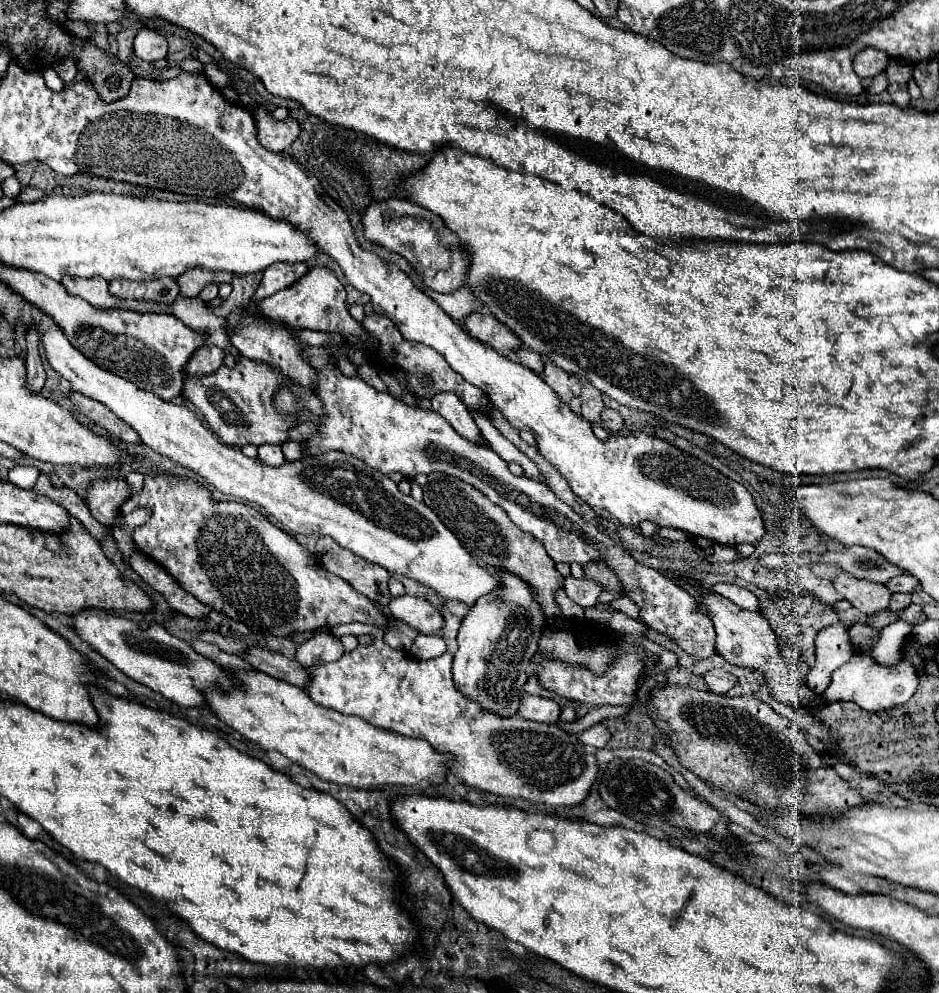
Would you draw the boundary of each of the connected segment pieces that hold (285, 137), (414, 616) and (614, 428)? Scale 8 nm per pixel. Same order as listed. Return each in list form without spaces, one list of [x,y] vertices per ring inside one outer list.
[[[264,105],[256,109],[254,119],[258,127],[258,141],[268,151],[284,151],[300,135],[300,123],[296,119],[288,117],[284,121],[276,121]]]
[[[412,595],[394,597],[388,609],[394,619],[408,623],[418,633],[438,633],[444,627],[444,617],[440,609],[436,609],[430,601],[420,597],[412,597]]]
[[[604,409],[600,417],[602,417],[602,427],[606,431],[610,431],[610,433],[618,433],[622,429],[622,425],[624,425],[620,413],[614,411],[614,409]]]

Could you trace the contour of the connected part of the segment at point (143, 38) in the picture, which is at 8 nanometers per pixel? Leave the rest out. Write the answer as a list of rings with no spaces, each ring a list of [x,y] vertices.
[[[142,27],[134,37],[134,53],[144,61],[154,63],[168,55],[168,43],[158,31]]]

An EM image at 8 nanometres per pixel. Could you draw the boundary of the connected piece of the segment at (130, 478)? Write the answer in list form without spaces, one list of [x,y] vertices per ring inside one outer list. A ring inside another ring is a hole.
[[[131,471],[126,476],[126,482],[131,494],[138,493],[144,485],[144,475],[137,471]]]

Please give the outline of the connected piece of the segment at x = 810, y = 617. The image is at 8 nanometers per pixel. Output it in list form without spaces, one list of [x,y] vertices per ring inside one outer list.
[[[784,591],[782,593],[776,593],[776,601],[770,601],[766,597],[760,597],[760,611],[762,615],[768,619],[768,623],[772,625],[772,629],[776,631],[778,637],[782,639],[792,639],[792,643],[798,643],[798,641],[806,641],[804,649],[802,649],[802,659],[808,663],[808,667],[812,667],[812,659],[810,659],[810,647],[812,647],[812,641],[816,637],[816,633],[826,627],[826,623],[838,623],[838,615],[834,609],[830,609],[828,605],[812,599],[812,597],[804,597],[804,595],[798,595],[798,597],[784,597]]]

